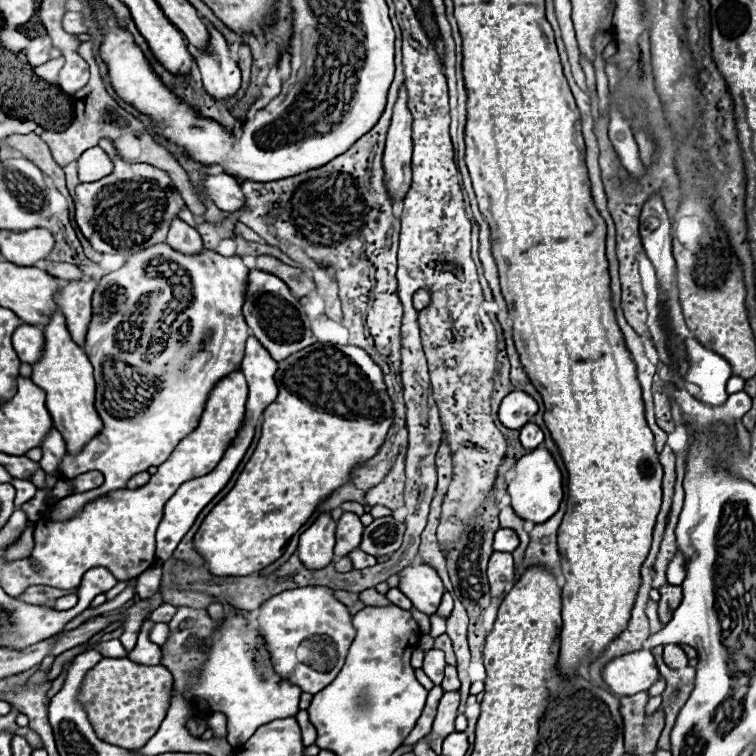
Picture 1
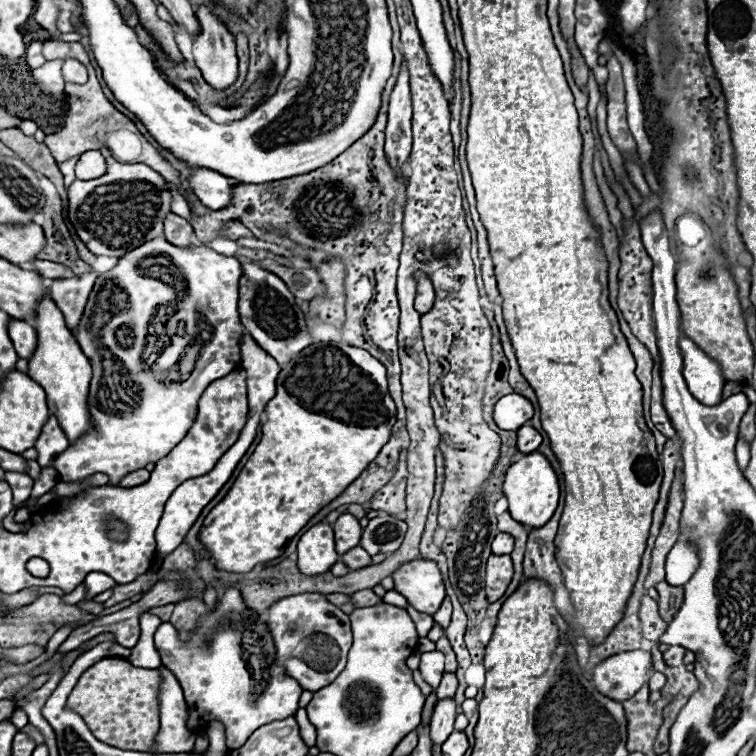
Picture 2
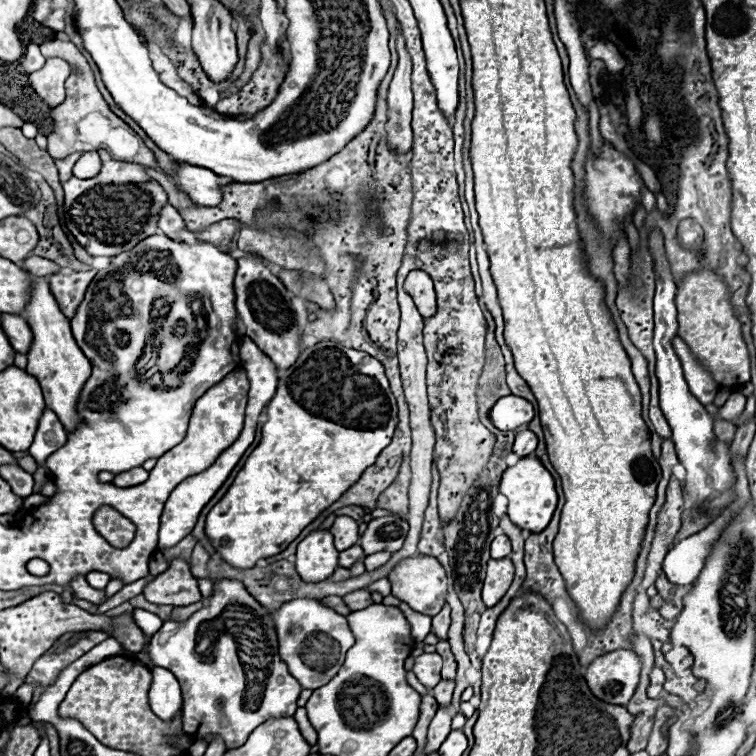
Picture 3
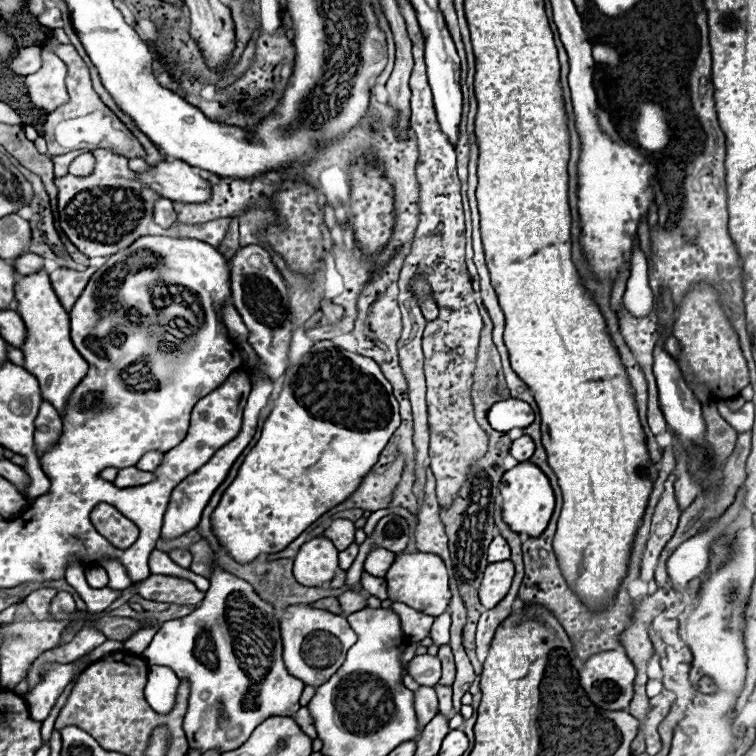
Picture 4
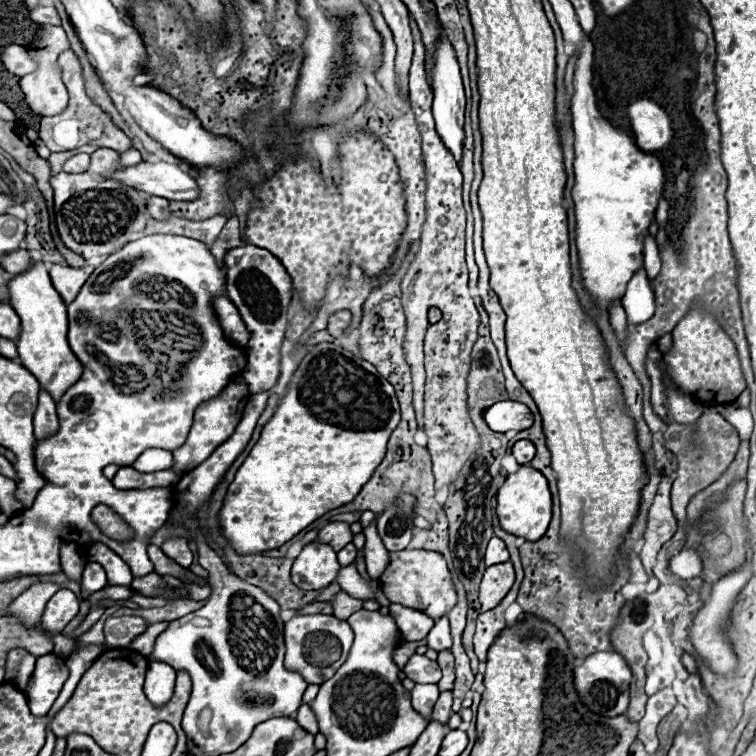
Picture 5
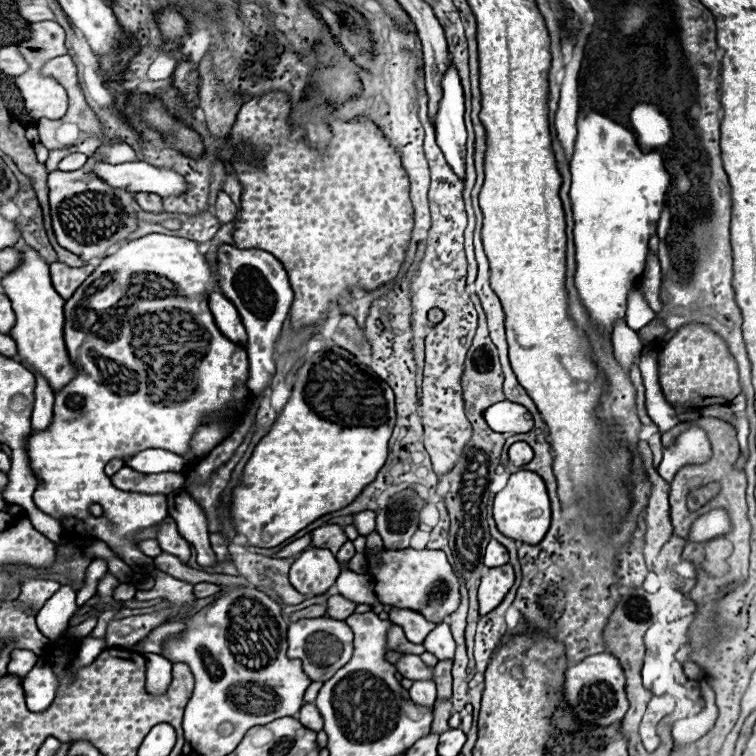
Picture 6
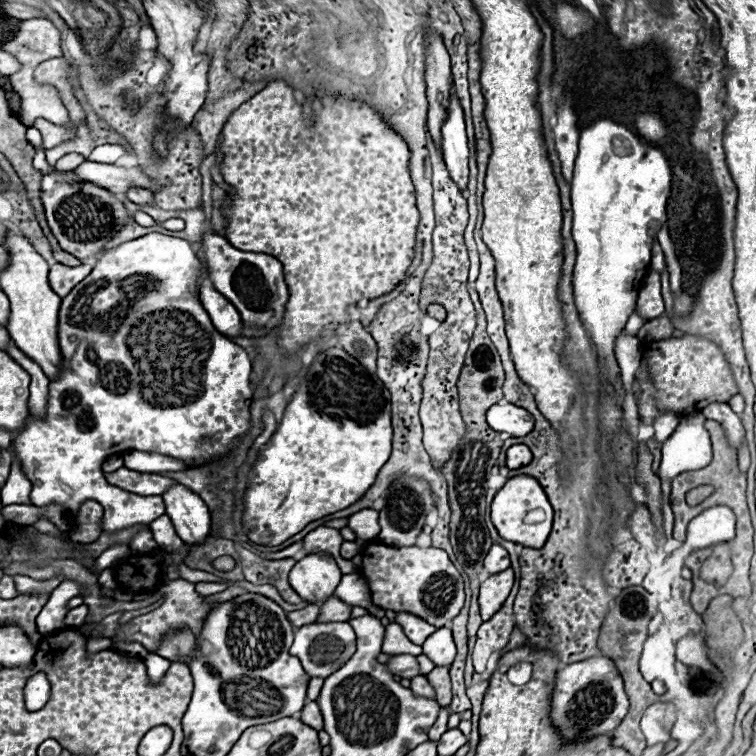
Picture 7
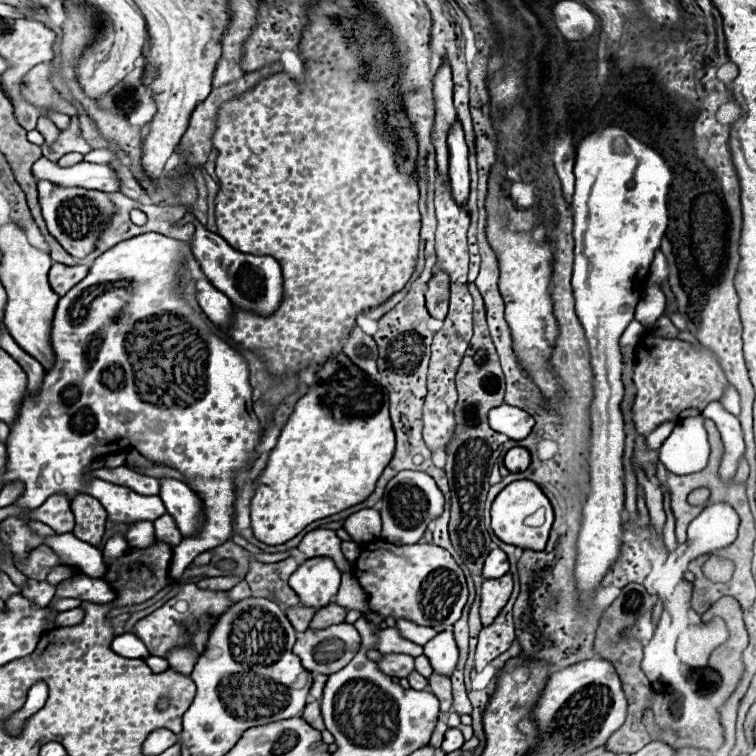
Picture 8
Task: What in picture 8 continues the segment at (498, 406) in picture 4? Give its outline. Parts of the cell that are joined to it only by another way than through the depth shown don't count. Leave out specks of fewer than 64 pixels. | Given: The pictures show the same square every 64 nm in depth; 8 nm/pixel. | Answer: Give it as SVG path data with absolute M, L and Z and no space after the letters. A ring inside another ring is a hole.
M510 404L492 408L488 418L490 418L492 430L506 434L510 440L524 440L534 428L534 418L528 412Z

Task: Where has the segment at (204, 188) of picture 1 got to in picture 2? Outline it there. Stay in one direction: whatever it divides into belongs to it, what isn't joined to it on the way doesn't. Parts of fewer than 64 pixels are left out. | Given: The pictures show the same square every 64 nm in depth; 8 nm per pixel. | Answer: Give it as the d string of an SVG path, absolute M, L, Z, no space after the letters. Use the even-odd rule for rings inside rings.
M192 168L188 186L196 194L196 198L212 210L224 208L232 200L232 182L208 168Z

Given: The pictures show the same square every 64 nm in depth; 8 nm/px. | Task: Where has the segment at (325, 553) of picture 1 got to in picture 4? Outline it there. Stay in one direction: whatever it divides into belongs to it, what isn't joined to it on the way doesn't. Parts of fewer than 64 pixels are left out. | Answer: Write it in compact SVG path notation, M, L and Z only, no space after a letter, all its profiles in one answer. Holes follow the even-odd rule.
M312 538L302 544L294 558L294 578L304 586L322 586L334 578L338 570L338 550L324 538Z

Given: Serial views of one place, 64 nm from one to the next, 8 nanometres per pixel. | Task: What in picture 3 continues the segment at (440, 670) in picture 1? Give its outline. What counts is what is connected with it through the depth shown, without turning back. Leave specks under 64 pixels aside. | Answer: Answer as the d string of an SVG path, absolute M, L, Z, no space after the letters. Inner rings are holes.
M422 654L414 660L412 672L418 676L418 680L426 688L434 688L440 682L440 670L442 670L442 658L438 654Z

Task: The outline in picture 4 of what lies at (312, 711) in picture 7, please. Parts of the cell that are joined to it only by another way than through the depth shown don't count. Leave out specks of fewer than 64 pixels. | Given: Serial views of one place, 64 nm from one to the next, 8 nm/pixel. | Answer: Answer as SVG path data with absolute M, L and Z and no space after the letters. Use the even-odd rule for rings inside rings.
M302 706L300 710L298 710L298 714L296 714L296 722L300 724L300 728L314 740L316 738L316 728L314 728L314 720L312 720L312 716L310 716L310 712L308 712L308 708L306 706Z

